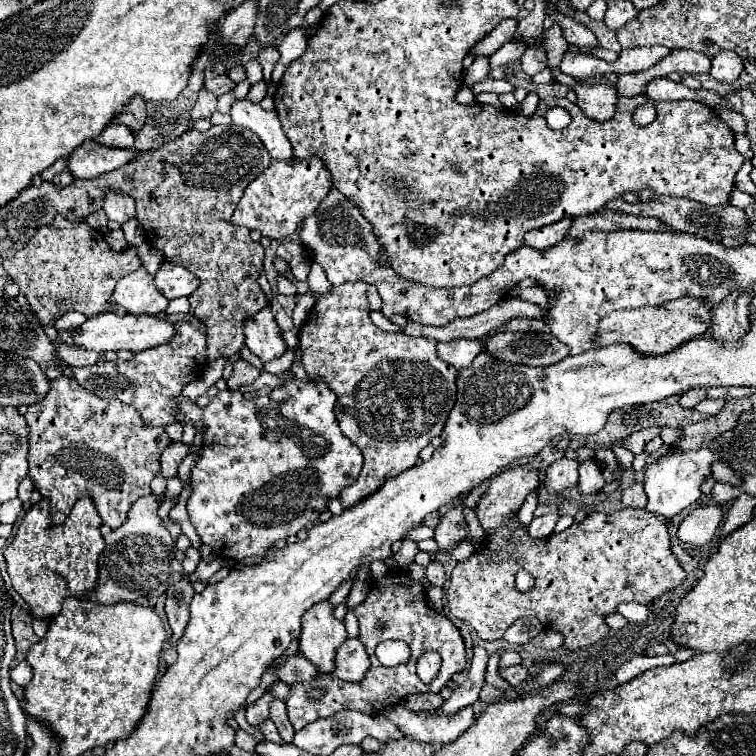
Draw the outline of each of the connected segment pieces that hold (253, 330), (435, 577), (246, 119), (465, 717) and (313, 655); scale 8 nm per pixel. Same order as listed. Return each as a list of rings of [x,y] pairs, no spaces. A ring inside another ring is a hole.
[[[270,305],[260,309],[260,313],[252,315],[252,319],[244,321],[244,337],[246,347],[264,363],[286,351],[286,343],[270,311]]]
[[[432,559],[430,565],[426,567],[426,575],[428,575],[428,581],[432,585],[438,585],[438,587],[442,587],[444,581],[446,581],[446,577],[444,577],[444,565],[440,561],[436,561],[436,559]]]
[[[242,99],[242,101],[234,101],[230,117],[234,125],[254,131],[262,139],[272,159],[278,161],[296,159],[292,153],[292,145],[280,127],[276,111],[264,111],[260,105]]]
[[[394,705],[392,709],[386,709],[382,715],[388,721],[392,721],[404,733],[404,737],[414,739],[418,743],[432,743],[436,747],[456,741],[476,721],[472,707],[460,709],[454,715],[422,719],[422,717],[416,717],[412,711],[404,709],[402,705]]]
[[[322,601],[314,605],[302,617],[300,651],[308,661],[318,667],[318,673],[332,673],[336,649],[348,639],[348,633],[340,621],[332,615],[332,605]]]

